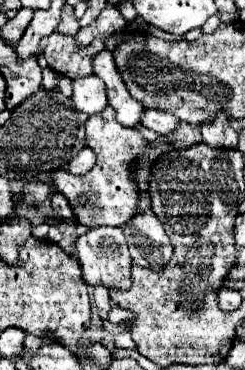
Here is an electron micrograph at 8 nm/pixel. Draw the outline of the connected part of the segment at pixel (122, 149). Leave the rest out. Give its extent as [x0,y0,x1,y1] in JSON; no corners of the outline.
[53,107,147,227]

